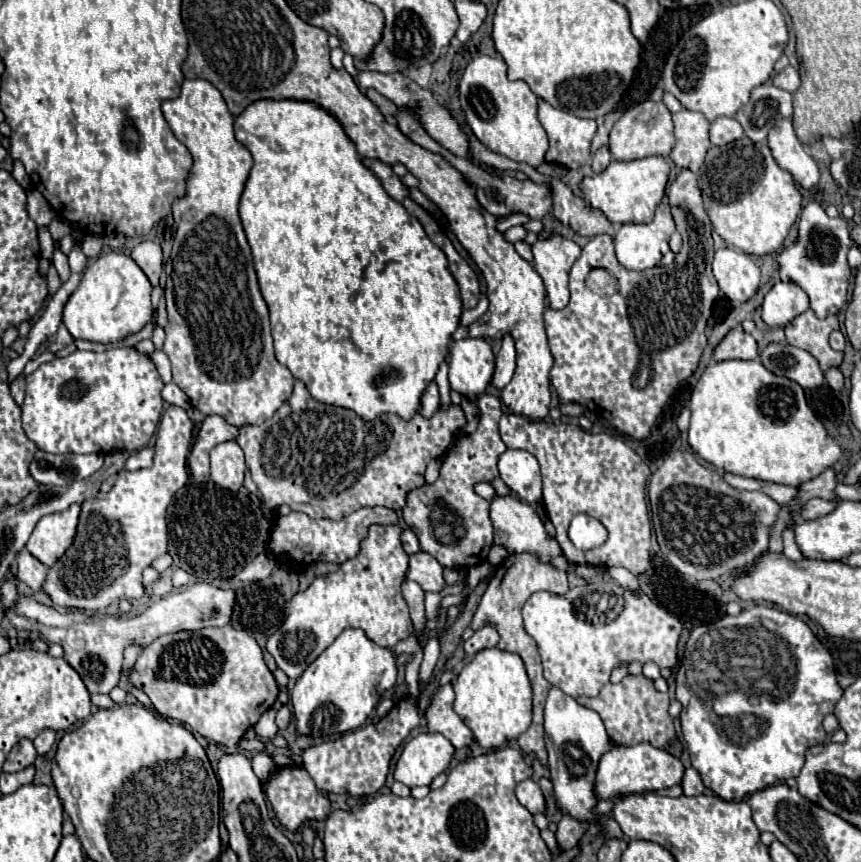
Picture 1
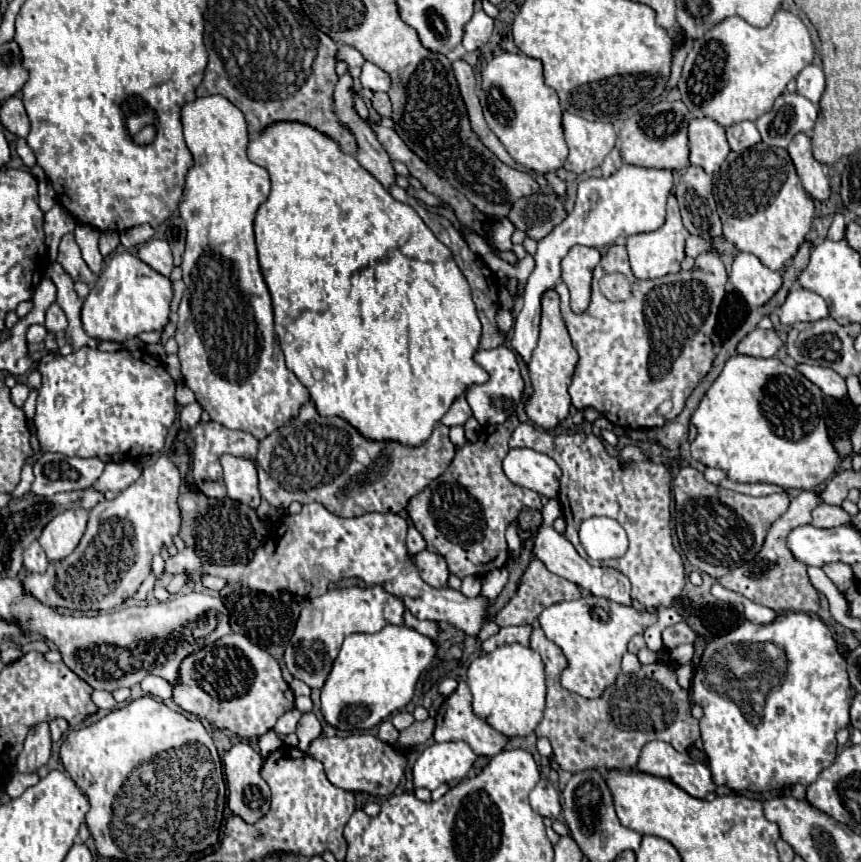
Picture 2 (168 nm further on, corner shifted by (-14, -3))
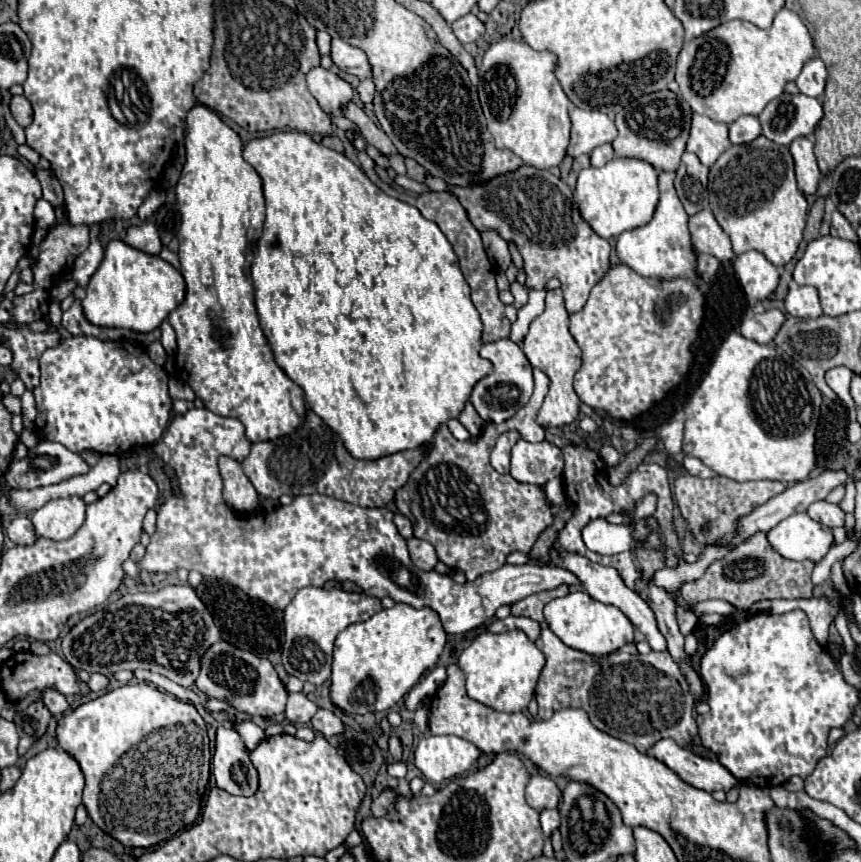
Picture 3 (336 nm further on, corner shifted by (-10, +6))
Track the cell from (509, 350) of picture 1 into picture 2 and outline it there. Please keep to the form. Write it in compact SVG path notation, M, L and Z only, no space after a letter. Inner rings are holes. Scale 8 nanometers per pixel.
M624 164L618 172L614 172L608 178L588 178L578 184L574 210L566 216L562 224L558 224L546 238L538 242L538 250L534 256L536 268L528 278L522 296L522 306L516 314L514 334L510 342L526 364L530 362L532 350L538 342L540 298L544 290L556 286L556 282L560 280L560 260L566 256L566 252L576 244L602 248L616 242L616 238L658 230L666 220L666 200L672 192L672 184L674 184L674 176L670 170L640 168L632 164Z

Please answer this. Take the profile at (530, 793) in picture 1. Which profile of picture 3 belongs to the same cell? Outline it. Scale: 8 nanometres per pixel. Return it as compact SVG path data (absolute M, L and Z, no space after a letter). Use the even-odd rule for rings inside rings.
M534 775L526 785L526 801L532 809L556 809L560 803L560 789L550 777Z

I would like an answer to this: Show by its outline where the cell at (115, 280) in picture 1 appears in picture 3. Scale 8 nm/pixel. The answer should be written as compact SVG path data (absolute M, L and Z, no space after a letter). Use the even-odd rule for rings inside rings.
M116 239L110 241L98 271L92 275L82 307L86 319L94 325L150 333L170 315L170 311L174 311L184 301L184 295L186 283L178 269L158 255L142 253L140 249L134 249Z

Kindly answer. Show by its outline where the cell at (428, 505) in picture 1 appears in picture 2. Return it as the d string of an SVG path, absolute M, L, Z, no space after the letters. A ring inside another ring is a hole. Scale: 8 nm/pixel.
M512 414L504 424L488 426L476 442L466 442L464 448L456 450L444 476L430 482L406 508L416 530L426 538L428 550L442 554L448 562L450 574L456 574L458 578L484 576L486 572L506 564L510 556L504 538L508 524L518 527L521 542L531 537L531 532L519 527L518 515L522 508L534 508L532 502L538 502L540 510L540 496L512 484L502 470L502 460L510 450L508 438L516 426L518 418Z

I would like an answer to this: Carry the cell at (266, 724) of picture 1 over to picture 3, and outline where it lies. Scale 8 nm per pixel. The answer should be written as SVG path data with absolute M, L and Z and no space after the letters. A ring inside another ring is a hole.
M290 693L286 705L286 719L290 723L308 723L318 707L304 693Z

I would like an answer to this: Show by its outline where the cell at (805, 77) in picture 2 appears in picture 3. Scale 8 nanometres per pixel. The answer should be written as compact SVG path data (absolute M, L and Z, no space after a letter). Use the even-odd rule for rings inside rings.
M810 59L800 77L796 79L798 89L808 95L808 97L816 97L820 99L824 95L824 87L826 87L826 65L822 63L822 59Z

